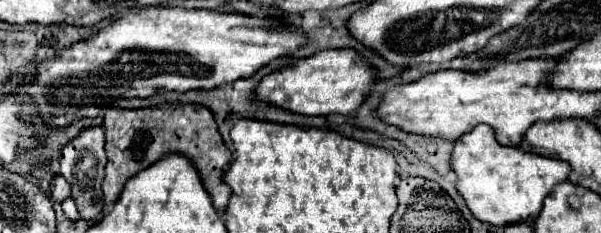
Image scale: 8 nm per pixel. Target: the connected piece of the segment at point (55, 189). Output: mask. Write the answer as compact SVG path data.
M56 174L56 176L52 178L52 182L50 182L50 194L52 194L52 198L54 198L56 202L64 202L64 200L70 196L70 184L66 182L64 176Z

